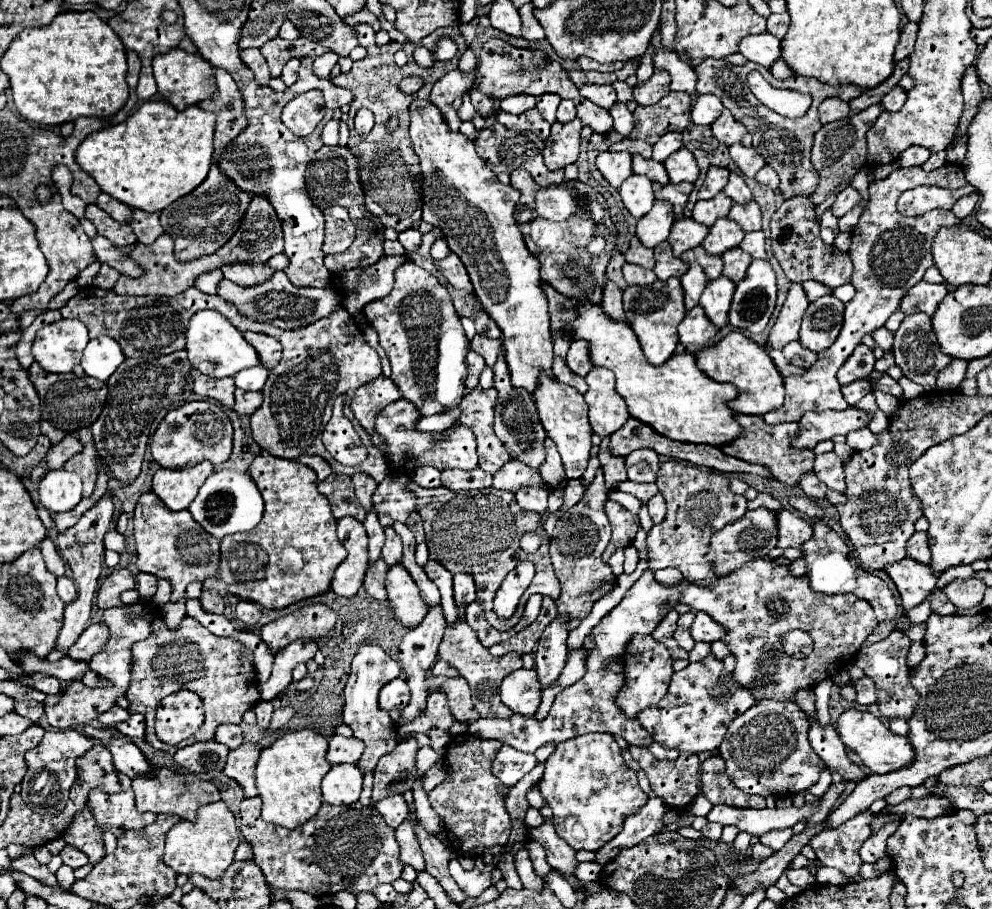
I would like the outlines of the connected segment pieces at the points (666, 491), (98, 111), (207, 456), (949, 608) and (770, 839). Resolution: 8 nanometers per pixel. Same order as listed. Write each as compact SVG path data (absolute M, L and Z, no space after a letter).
M666 461L660 465L656 485L668 505L668 515L660 525L648 533L648 565L650 571L676 567L684 579L698 587L710 587L720 577L714 573L714 563L704 559L708 553L710 537L728 521L740 519L746 513L746 499L728 487L730 479L724 473L698 469L688 461Z
M58 13L54 21L46 27L24 29L10 45L6 55L2 57L2 71L10 77L10 89L14 93L14 103L18 113L34 123L52 127L68 121L76 121L78 117L108 117L120 111L128 99L128 83L126 83L126 47L120 37L110 29L106 21L102 21L96 13Z
M192 401L178 409L172 409L158 425L152 443L152 459L166 469L182 469L200 461L220 465L232 451L232 423L220 405L212 401Z
M934 591L930 597L930 609L932 609L932 613L938 613L938 615L950 615L956 607L948 601L948 597L944 597L944 593L942 591Z
M787 828L784 830L770 831L766 835L760 837L760 843L772 847L774 851L778 851L780 847L783 847L793 836L792 828Z

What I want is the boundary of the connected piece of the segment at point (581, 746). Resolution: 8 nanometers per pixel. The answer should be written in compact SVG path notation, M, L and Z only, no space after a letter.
M588 733L558 743L546 761L544 779L538 783L538 789L554 811L556 833L576 851L598 851L622 831L624 819L648 801L638 785L636 771L624 763L622 751L610 733Z

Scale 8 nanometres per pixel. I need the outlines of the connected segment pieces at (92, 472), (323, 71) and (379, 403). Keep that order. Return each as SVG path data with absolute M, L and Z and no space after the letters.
M80 429L78 433L80 433L80 437L84 441L84 451L74 455L72 459L68 459L64 463L64 469L66 471L76 471L80 475L83 484L82 496L89 497L95 489L96 477L98 477L96 449L94 449L94 443L92 443L90 429Z
M328 51L328 53L324 53L322 57L316 57L314 59L314 73L320 77L320 79L328 79L330 77L330 71L332 71L332 67L338 63L338 55L336 53L332 53L332 51Z
M380 375L374 381L362 385L362 389L358 389L354 393L354 397L350 399L350 409L356 417L356 421L368 431L370 437L374 437L374 445L378 445L378 447L382 447L382 439L378 437L378 433L374 433L374 419L388 403L394 403L400 397L402 395L396 389L394 381Z

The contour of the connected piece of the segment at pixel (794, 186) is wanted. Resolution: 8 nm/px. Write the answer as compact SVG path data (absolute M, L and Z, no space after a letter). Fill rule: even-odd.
M706 59L704 63L700 63L696 69L698 73L698 93L712 93L716 97L720 97L720 101L724 103L726 109L732 111L732 115L752 133L752 145L754 149L764 157L764 161L768 165L772 165L780 177L780 193L784 199L790 199L790 197L796 197L796 195L812 195L816 185L818 185L818 173L814 171L812 163L810 163L810 149L812 149L812 139L814 139L814 133L822 127L820 119L818 119L818 105L826 99L826 97L838 97L842 101L850 101L852 97L858 97L862 93L860 87L856 85L838 85L838 87L832 87L832 85L826 85L826 83L820 83L818 79L808 79L808 77L788 77L784 81L776 81L770 71L762 65L754 65L750 61L746 61L744 65L730 65L728 61L724 59ZM752 69L758 69L760 73L764 73L764 77L774 85L774 87L786 87L786 89L794 89L794 91L804 91L804 93L810 93L814 97L812 101L812 107L810 111L800 117L800 119L786 119L782 115L776 115L772 109L764 107L754 95L752 91L748 89L746 85L746 75L752 71Z

